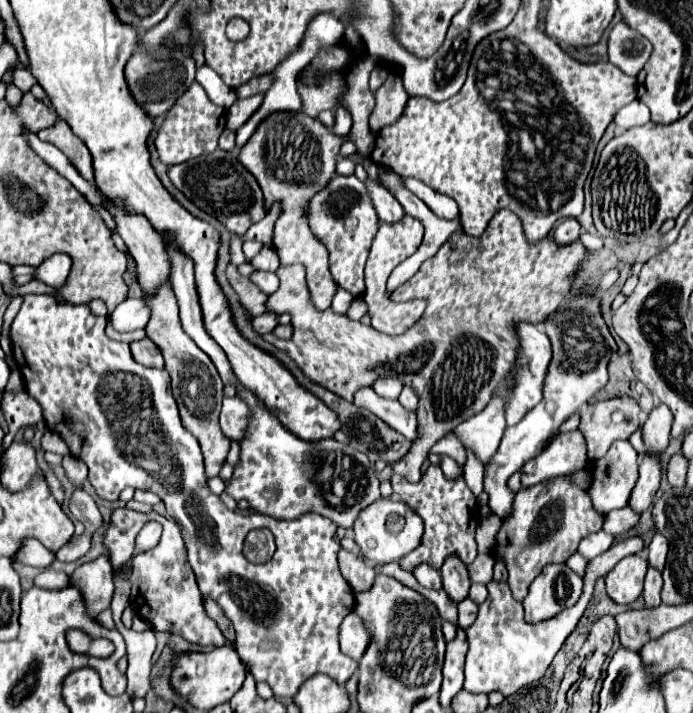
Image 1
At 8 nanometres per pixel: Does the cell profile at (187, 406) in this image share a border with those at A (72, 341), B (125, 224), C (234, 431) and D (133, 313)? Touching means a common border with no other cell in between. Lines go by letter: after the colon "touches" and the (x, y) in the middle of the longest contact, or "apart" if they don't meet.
A: touches (183, 425)
B: touches (156, 291)
C: touches (219, 424)
D: touches (150, 310)

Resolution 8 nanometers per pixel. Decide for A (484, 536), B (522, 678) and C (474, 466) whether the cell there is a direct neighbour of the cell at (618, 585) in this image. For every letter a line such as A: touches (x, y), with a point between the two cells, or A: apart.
A: apart
B: touches (619, 561)
C: apart

